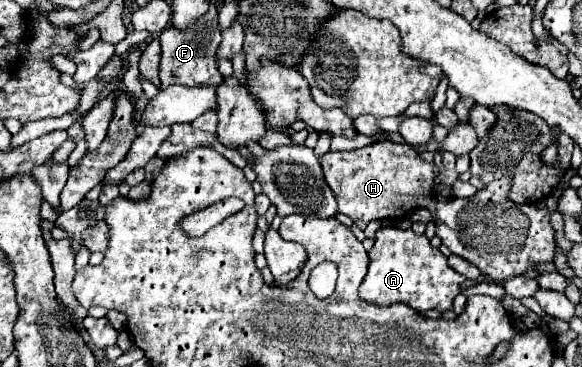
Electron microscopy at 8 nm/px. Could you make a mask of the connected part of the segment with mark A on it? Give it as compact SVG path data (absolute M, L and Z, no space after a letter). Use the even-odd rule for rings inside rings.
M387 226L379 228L375 234L375 246L369 250L369 270L359 288L359 296L377 306L405 302L417 312L431 308L443 312L453 308L453 298L459 294L463 280L465 276L447 264L447 258L439 252L439 248L429 244L425 234Z

